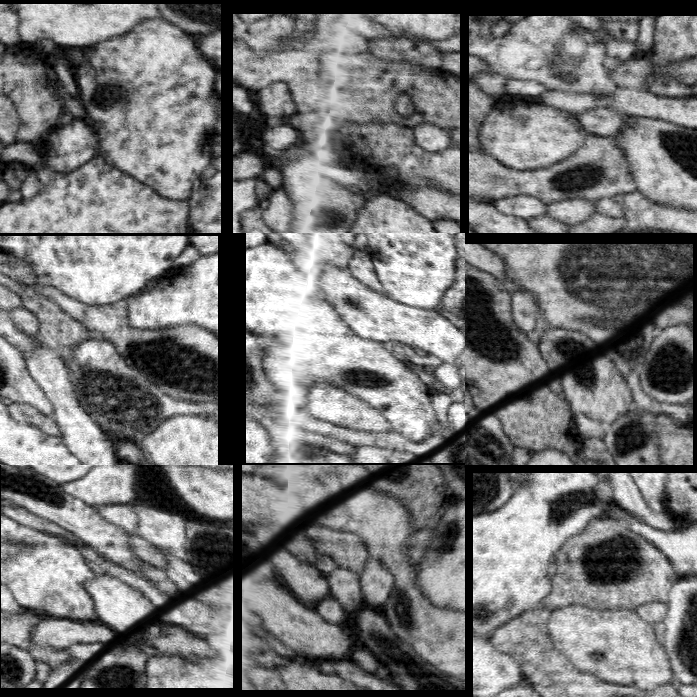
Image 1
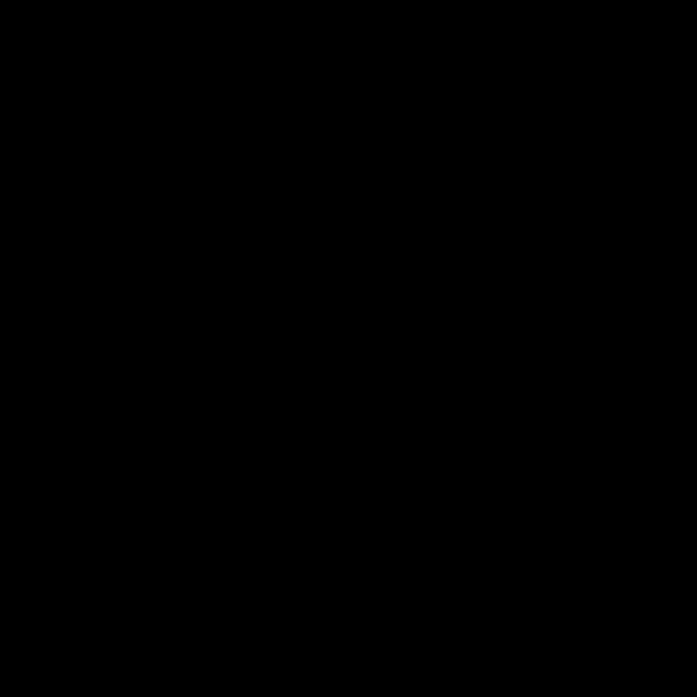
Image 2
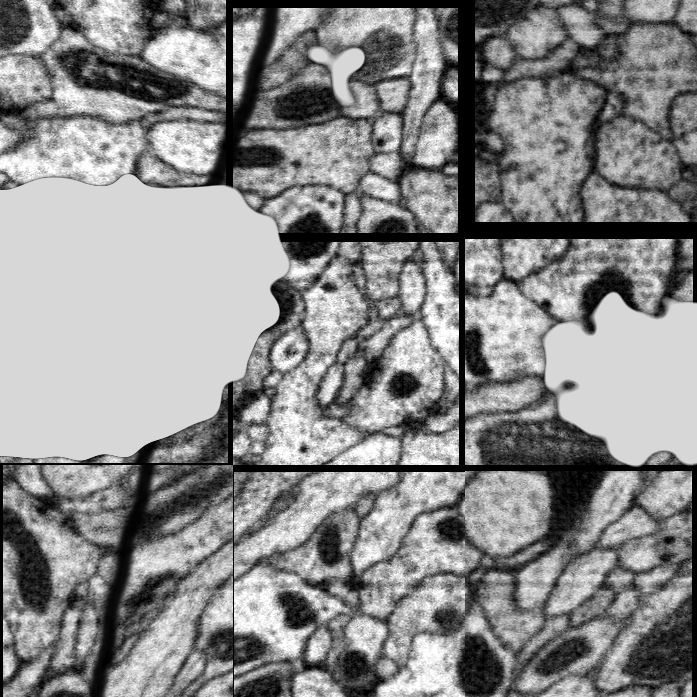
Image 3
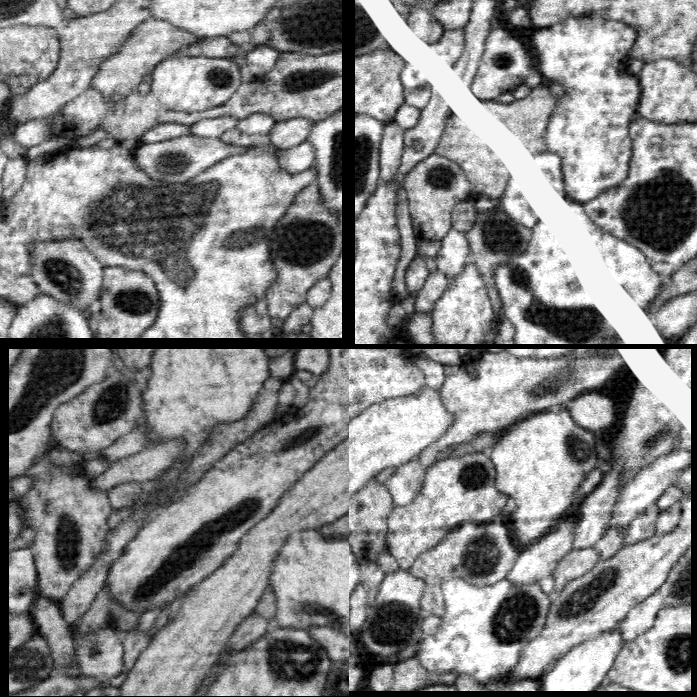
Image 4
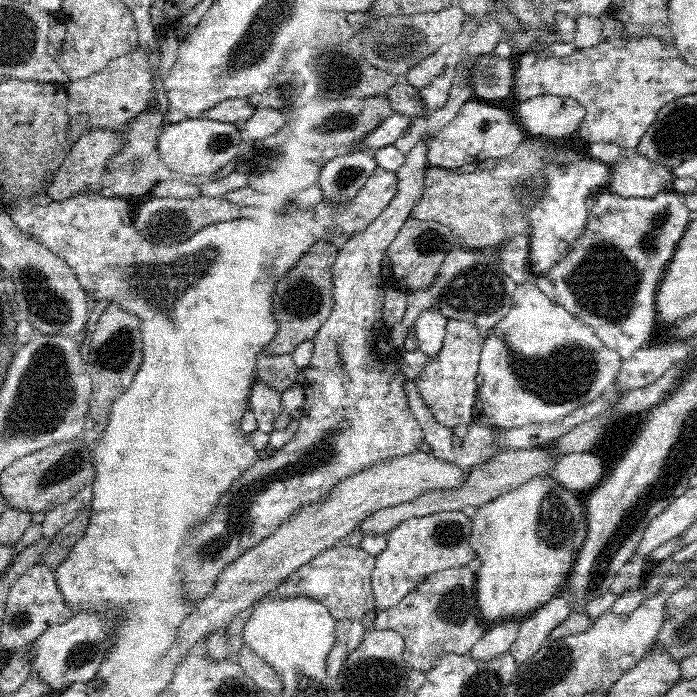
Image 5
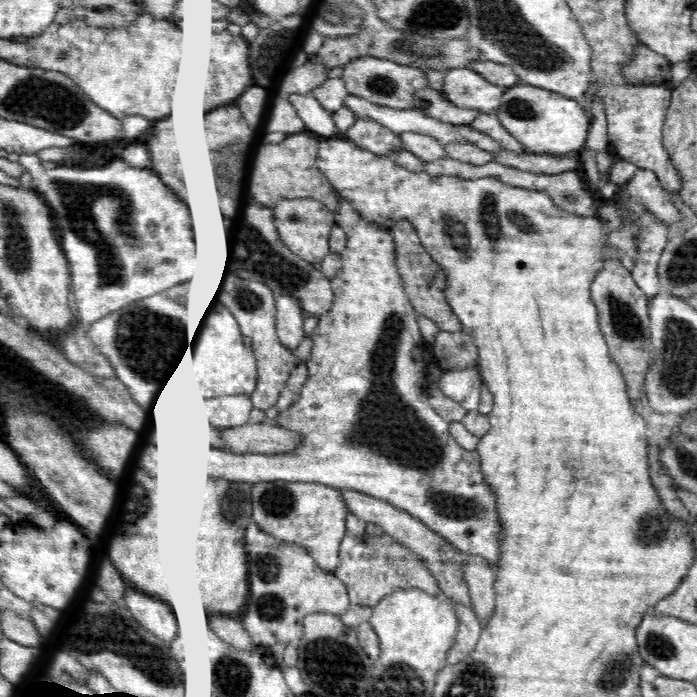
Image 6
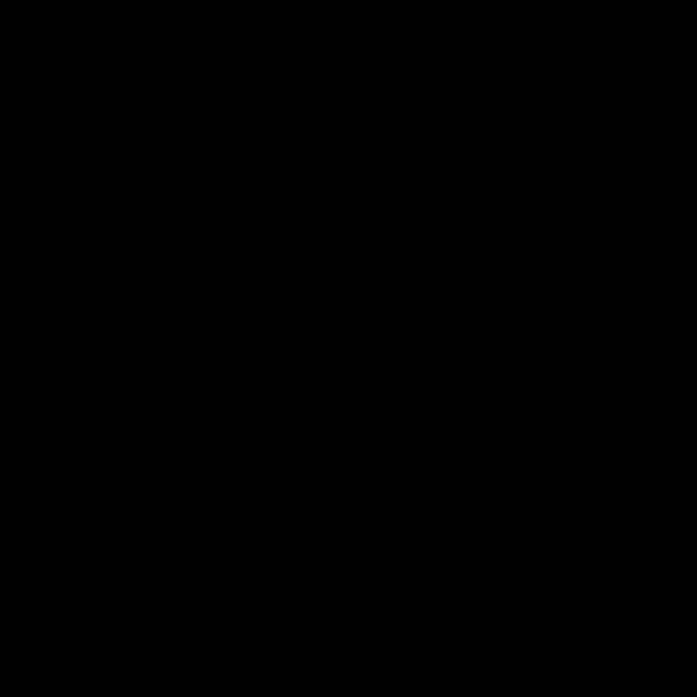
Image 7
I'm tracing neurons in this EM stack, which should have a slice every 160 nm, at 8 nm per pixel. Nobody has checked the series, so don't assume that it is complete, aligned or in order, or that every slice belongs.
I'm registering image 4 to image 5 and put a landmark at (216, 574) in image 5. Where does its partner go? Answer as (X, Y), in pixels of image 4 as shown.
(256, 533)

